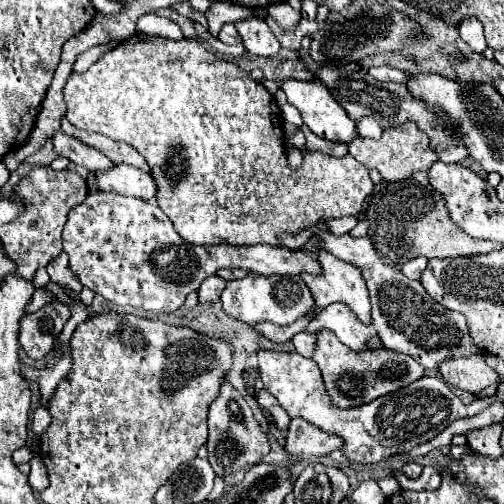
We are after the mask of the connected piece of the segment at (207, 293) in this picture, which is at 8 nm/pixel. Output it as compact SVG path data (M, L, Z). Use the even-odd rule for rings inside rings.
M218 275L208 277L208 279L200 285L200 289L198 289L200 303L210 303L210 301L216 301L216 299L220 297L220 293L224 291L226 283L228 283L228 281L224 281L224 279L222 279L222 277L218 277Z

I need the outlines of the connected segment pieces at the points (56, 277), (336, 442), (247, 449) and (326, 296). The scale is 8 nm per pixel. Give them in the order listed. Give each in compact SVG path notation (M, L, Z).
M62 251L56 259L52 259L48 265L48 275L54 283L62 285L62 287L70 287L72 291L76 291L79 294L82 291L82 285L80 285L80 279L76 277L76 273L72 273L70 269L70 263L68 263L68 255Z
M292 419L284 449L290 453L290 461L296 461L296 459L312 459L328 455L332 451L342 449L342 445L344 443L340 441L340 437L322 433L322 429L314 427L308 421Z
M222 381L218 397L208 409L208 461L212 469L216 475L230 475L262 461L268 451L268 437L254 419L252 409L228 381Z
M318 251L318 261L322 263L324 273L320 277L312 277L304 273L302 277L308 289L312 291L315 305L319 308L336 302L352 305L356 317L364 325L370 325L372 323L370 297L360 269L356 269L346 261L336 259L326 251Z

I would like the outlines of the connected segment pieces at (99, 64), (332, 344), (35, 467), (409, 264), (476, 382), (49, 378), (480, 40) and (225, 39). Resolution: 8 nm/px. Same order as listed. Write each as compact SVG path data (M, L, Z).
M134 33L130 39L122 41L120 47L112 49L110 53L102 55L88 71L84 73L72 73L68 77L68 83L64 87L64 103L68 107L66 117L68 121L88 133L100 133L116 141L126 141L132 145L152 167L152 177L156 179L158 185L158 205L160 209L168 215L168 219L174 223L178 235L192 243L192 245L220 245L220 243L230 243L230 245L256 245L256 243L268 243L268 245L278 245L276 235L280 231L288 231L292 235L300 233L304 227L320 221L320 219L334 219L334 217L344 217L344 215L358 215L362 211L364 201L374 193L374 183L368 177L368 169L360 165L352 155L344 157L330 157L324 153L306 153L304 163L298 171L292 171L288 167L288 159L284 153L284 133L282 133L282 113L278 105L274 107L274 97L252 77L248 77L246 71L240 71L238 65L220 59L218 55L210 53L200 41L196 39L182 39L182 41L172 41L164 39L160 35L146 35L146 33Z
M330 331L318 333L318 345L314 351L314 361L318 363L326 391L330 395L332 405L340 409L358 407L372 399L378 399L386 393L392 393L396 389L402 389L410 385L412 381L420 379L424 375L424 367L408 357L406 353L396 351L352 351L344 347Z
M36 455L32 461L30 461L30 485L34 491L42 491L46 485L48 485L48 477L46 477L46 467L42 463L42 459Z
M416 257L416 259L410 259L402 265L402 273L408 277L408 279L420 279L422 271L426 269L426 263L428 259L426 257Z
M474 353L472 357L458 357L458 359L442 361L438 365L438 373L448 385L464 389L468 393L478 393L486 389L488 385L500 381L496 371L486 365L482 353Z
M62 345L62 359L52 367L52 369L28 369L26 363L22 363L20 371L24 377L32 379L38 383L38 389L41 395L40 403L44 407L48 407L48 401L52 397L55 389L68 373L68 369L72 367L72 358L70 355L70 347Z
M475 17L464 19L459 27L461 39L475 52L483 53L488 47L483 31L483 25Z
M228 23L228 25L222 27L222 31L220 31L220 41L222 41L222 43L228 43L228 45L242 45L242 41L240 41L240 37L238 37L238 31L234 29L232 23Z

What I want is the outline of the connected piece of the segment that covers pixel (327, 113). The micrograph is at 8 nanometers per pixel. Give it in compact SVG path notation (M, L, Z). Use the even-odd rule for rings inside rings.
M286 79L280 83L280 89L286 93L288 103L294 105L302 119L304 125L316 133L322 139L328 141L338 141L338 143L350 143L358 133L356 133L356 123L348 117L348 113L344 113L344 109L340 107L340 103L332 97L332 93L328 93L328 89L324 87L324 83L320 81L298 81L298 79Z

